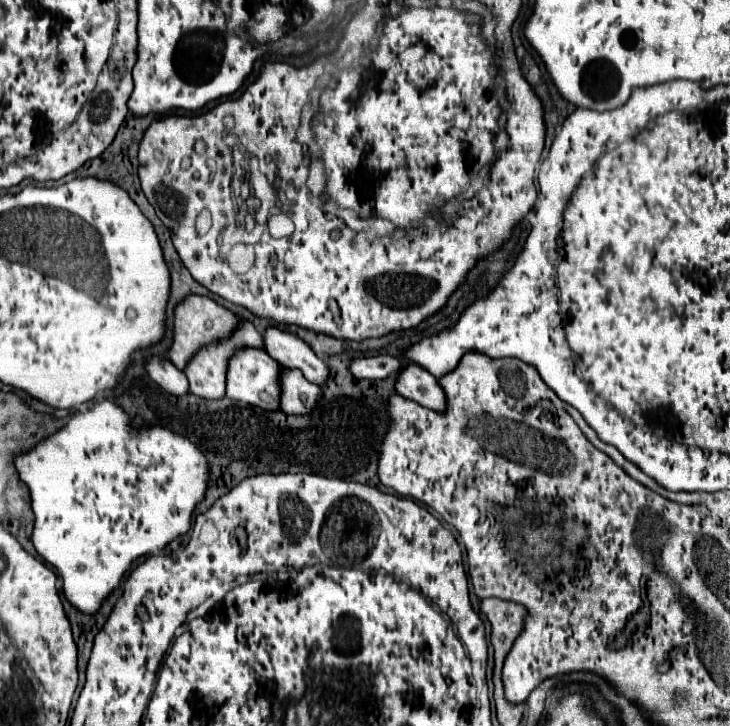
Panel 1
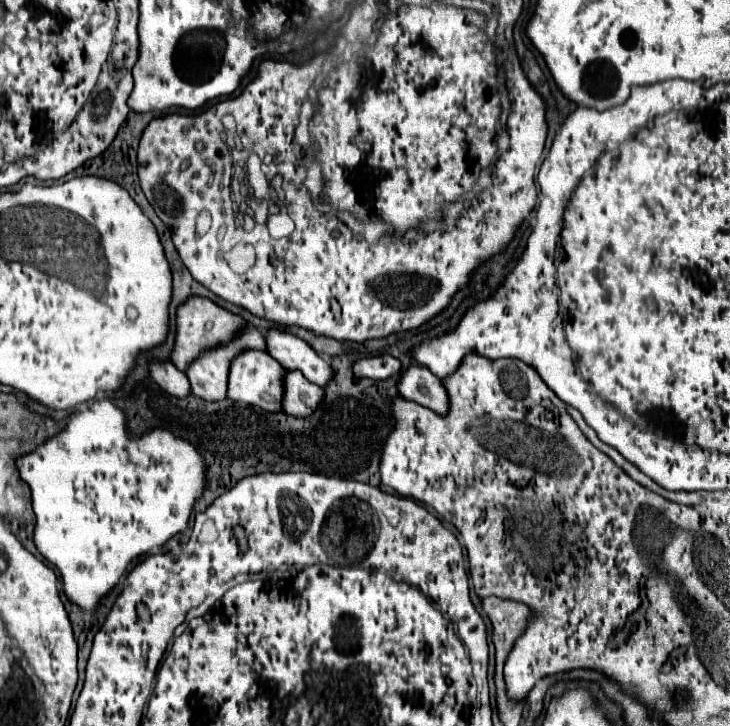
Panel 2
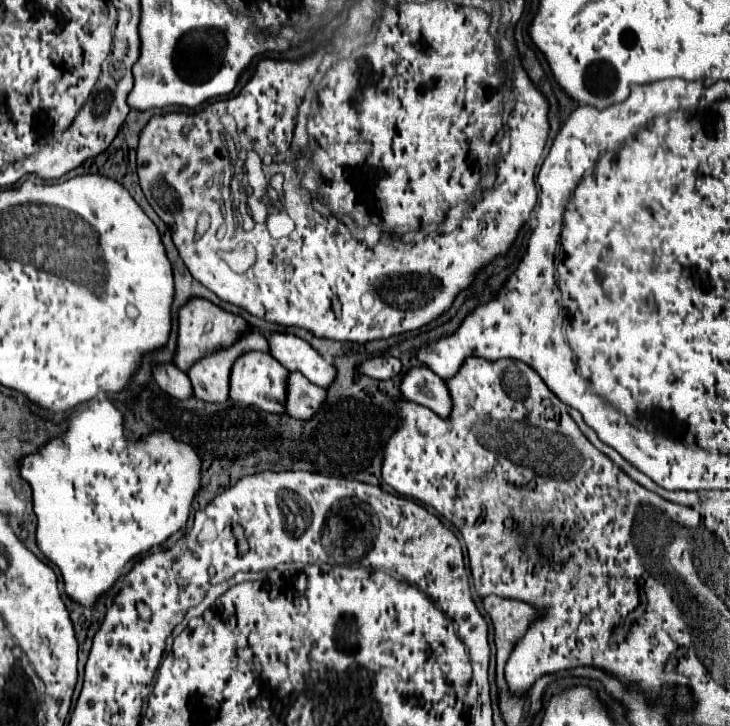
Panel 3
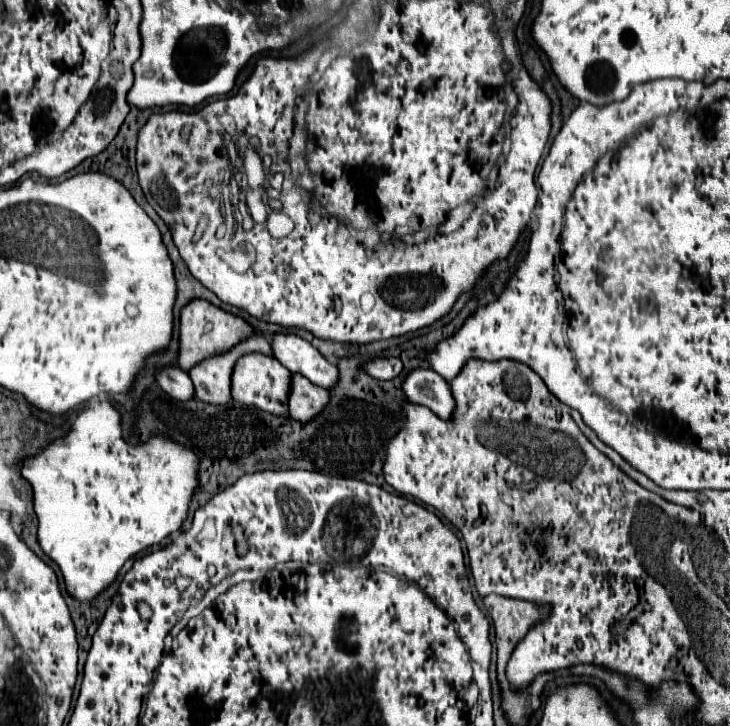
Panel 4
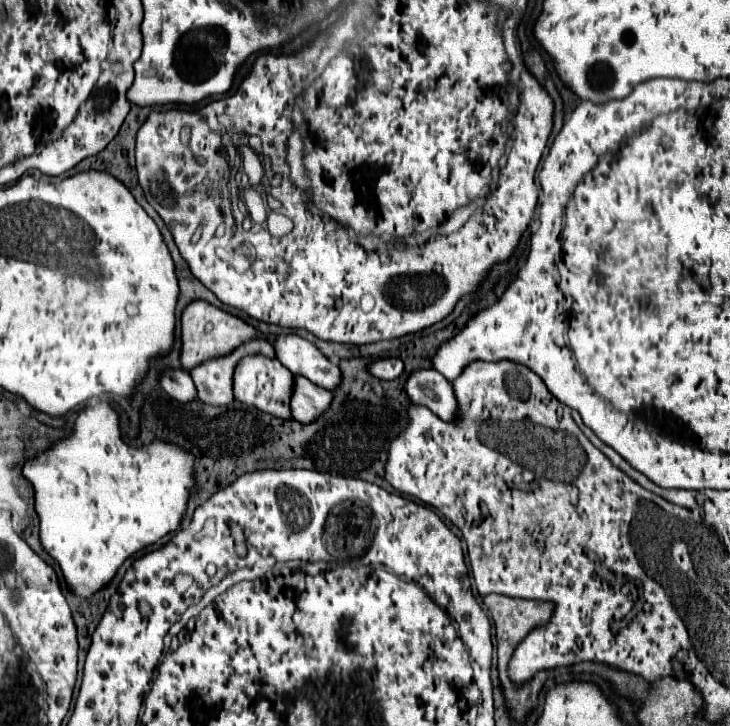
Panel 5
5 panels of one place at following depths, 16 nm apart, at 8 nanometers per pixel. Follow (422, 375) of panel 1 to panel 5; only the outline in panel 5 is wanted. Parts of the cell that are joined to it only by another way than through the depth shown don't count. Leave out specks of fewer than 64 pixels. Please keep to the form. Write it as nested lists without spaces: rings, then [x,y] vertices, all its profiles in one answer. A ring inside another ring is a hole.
[[[436,370],[412,372],[404,388],[414,404],[426,406],[444,422],[456,422],[458,404],[452,392],[452,382],[440,376],[440,372]]]

